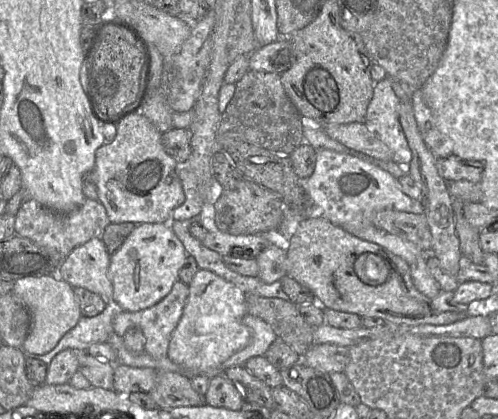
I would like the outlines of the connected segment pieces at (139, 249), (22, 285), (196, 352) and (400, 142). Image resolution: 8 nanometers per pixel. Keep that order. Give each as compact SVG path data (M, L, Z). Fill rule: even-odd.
M140 223L121 247L110 254L109 277L113 286L112 303L122 311L145 310L167 296L179 280L179 270L187 253L169 223Z
M29 276L20 278L14 282L11 293L25 304L31 315L30 331L22 347L27 354L43 355L50 352L82 317L73 288L59 277Z
M205 269L197 271L188 287L187 302L166 356L182 371L201 375L220 367L250 342L251 332L243 322L247 314L246 295L233 283Z
M386 78L375 82L373 98L368 106L366 118L363 123L393 151L395 160L400 165L408 166L412 161L412 151L399 121L398 108L399 100L392 88L390 80Z

